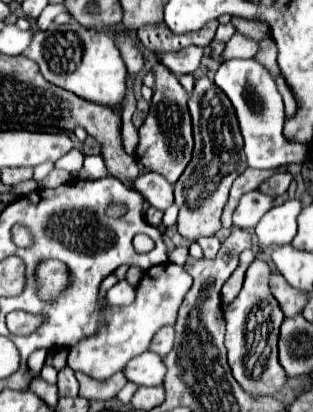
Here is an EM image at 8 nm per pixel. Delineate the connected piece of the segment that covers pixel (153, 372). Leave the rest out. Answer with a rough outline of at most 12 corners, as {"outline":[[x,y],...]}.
{"outline":[[153,352],[135,356],[123,368],[137,386],[159,386],[167,368]]}

